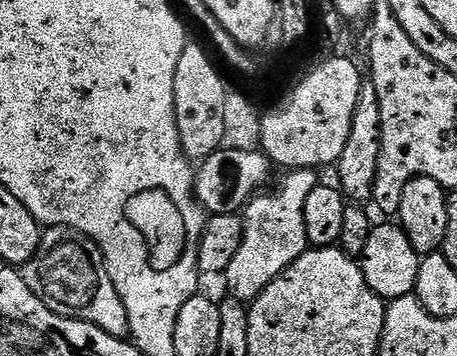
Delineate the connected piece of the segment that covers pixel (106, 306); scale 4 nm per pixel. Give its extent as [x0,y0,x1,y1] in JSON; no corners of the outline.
[24,224,129,338]

